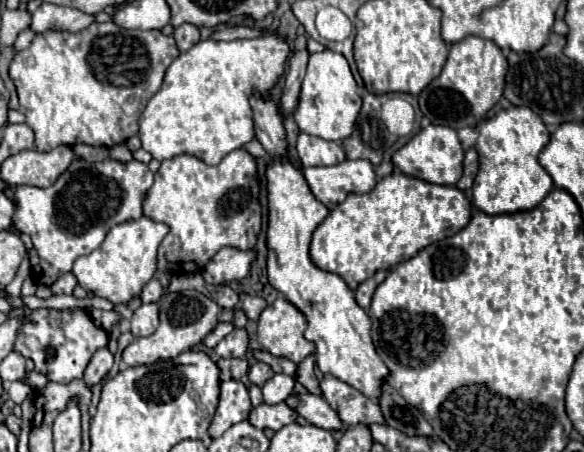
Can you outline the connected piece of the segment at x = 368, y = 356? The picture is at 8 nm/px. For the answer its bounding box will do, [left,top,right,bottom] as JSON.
[266,157,388,399]

